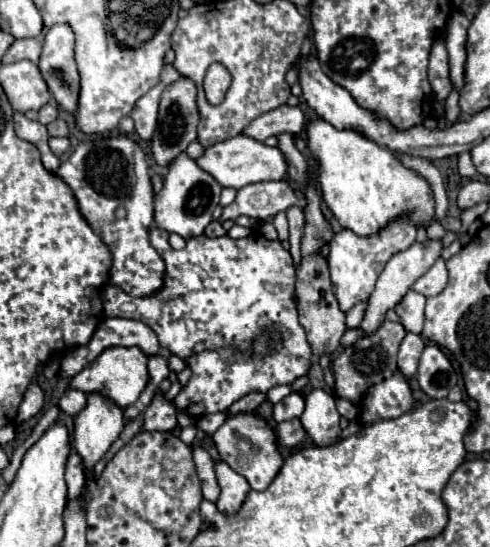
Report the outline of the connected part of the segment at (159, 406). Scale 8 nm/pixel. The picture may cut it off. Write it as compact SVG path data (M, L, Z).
M158 393L152 401L152 405L144 411L144 429L146 431L172 431L176 427L176 407L164 399L162 393Z

